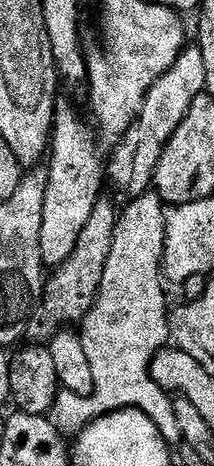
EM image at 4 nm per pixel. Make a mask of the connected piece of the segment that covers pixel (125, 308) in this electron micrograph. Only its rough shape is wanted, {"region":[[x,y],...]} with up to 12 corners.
{"region":[[155,191],[120,210],[79,334],[94,375],[62,388],[66,438],[138,409],[182,444],[174,398],[149,374],[170,344]]}

